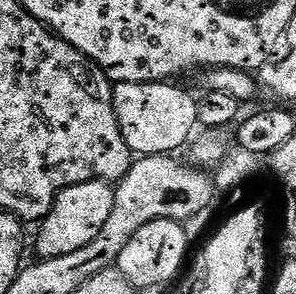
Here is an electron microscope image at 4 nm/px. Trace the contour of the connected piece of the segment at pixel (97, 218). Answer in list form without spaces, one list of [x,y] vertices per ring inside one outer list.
[[[92,180],[63,190],[55,198],[45,219],[40,221],[36,255],[40,259],[50,260],[59,258],[63,254],[75,254],[75,250],[83,250],[83,246],[99,238],[99,230],[107,226],[107,218],[111,218],[111,210],[115,210],[115,188],[112,183]]]

